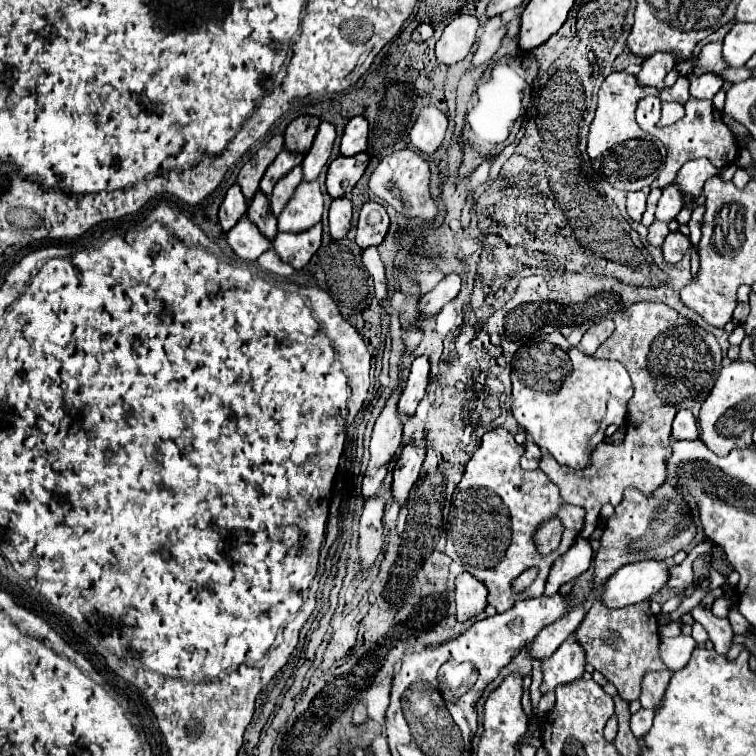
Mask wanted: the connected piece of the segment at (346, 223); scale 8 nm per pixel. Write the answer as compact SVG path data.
M335 198L329 206L329 228L331 228L331 238L341 240L347 236L351 228L351 214L353 214L353 204L349 198Z

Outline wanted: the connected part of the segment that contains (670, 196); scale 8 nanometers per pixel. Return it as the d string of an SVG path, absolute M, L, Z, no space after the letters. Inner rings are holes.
M671 184L667 190L663 190L663 196L659 198L655 218L661 220L661 222L671 222L671 220L677 218L681 208L683 208L683 200L681 200L679 186Z

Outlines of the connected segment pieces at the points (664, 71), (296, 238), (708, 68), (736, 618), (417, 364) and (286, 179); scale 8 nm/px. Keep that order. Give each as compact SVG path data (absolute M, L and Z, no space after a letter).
M657 52L657 54L649 56L643 62L643 68L641 68L637 80L641 84L645 84L645 86L655 86L655 88L663 90L665 88L663 80L675 68L675 62L677 62L677 58L673 54L669 54L669 52Z
M315 224L313 228L297 232L297 234L279 232L277 238L273 240L273 248L281 260L285 260L285 262L293 264L293 268L301 270L311 260L311 256L317 252L317 248L321 246L321 232L323 232L321 224Z
M709 42L703 46L697 62L695 62L695 74L705 74L705 72L713 72L719 74L727 64L725 58L721 54L721 46L723 42Z
M733 606L733 608L729 610L729 622L731 622L731 628L733 628L735 634L743 634L743 636L749 634L749 622L739 614L737 606Z
M417 356L413 360L413 364L409 368L407 384L405 384L401 400L399 400L401 414L405 414L405 416L415 414L419 400L425 396L425 388L427 388L427 382L429 382L429 370L431 370L431 364L429 364L427 356Z
M295 166L291 172L287 172L287 174L275 184L275 188L273 188L271 196L269 196L269 200L271 200L271 210L273 210L275 216L281 214L281 210L285 208L285 204L289 202L289 198L293 196L293 192L295 192L295 188L297 188L297 184L301 184L301 180L303 180L303 170L301 170L301 166Z

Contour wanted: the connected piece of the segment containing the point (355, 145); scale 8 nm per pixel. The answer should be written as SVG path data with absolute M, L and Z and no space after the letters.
M355 116L345 126L345 134L341 140L341 154L353 156L367 150L367 138L369 138L369 126L365 116Z

